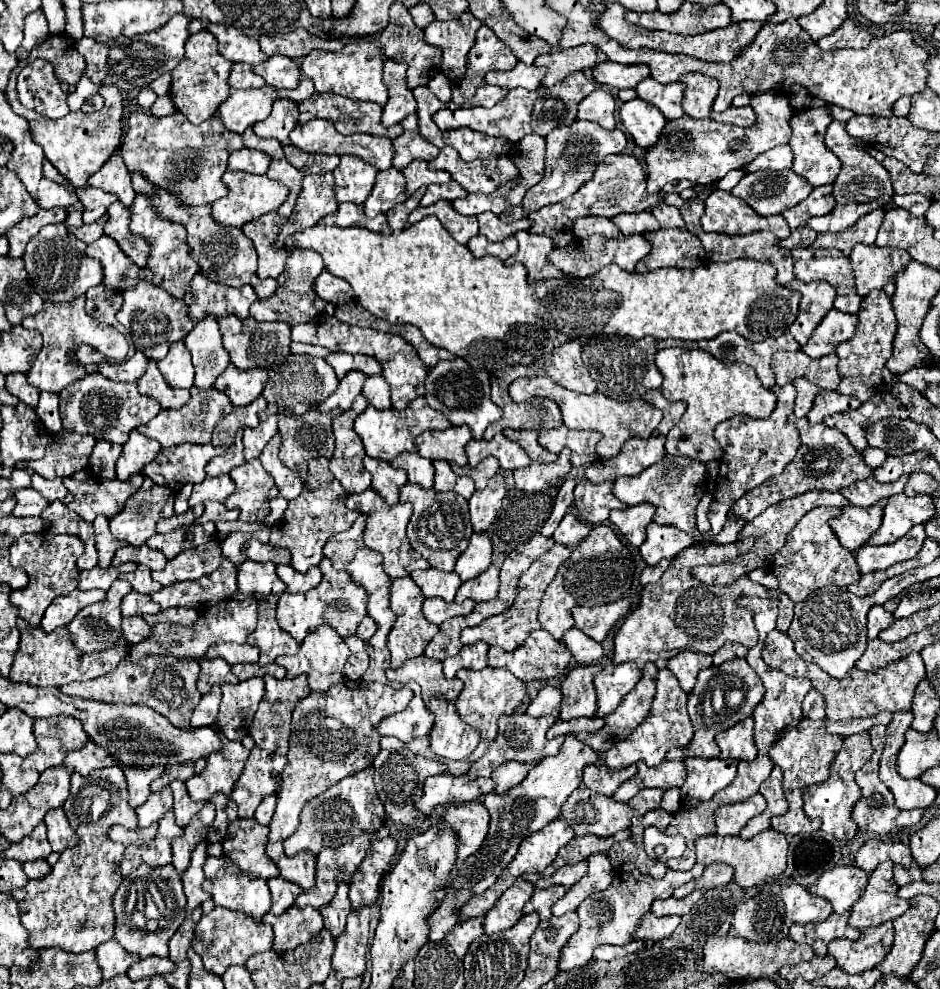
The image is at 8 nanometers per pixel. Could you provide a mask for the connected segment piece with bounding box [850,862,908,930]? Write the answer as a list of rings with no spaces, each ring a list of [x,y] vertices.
[[[884,862],[868,876],[868,890],[852,906],[850,926],[864,930],[888,920],[896,920],[906,912],[908,902],[896,896],[898,884],[894,882],[892,866],[892,862]]]

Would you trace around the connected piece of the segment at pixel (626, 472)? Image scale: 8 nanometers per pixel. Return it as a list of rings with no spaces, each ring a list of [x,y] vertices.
[[[650,436],[650,438],[630,438],[618,456],[612,458],[598,458],[592,462],[584,474],[590,482],[600,484],[606,480],[616,480],[620,476],[636,476],[648,466],[662,460],[666,454],[664,450],[664,436]]]

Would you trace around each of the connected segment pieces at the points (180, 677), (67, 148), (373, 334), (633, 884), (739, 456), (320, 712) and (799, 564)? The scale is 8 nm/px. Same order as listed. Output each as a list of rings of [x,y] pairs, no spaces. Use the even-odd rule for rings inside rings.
[[[158,656],[158,658],[142,658],[132,662],[126,658],[120,662],[110,674],[88,680],[88,682],[70,682],[60,686],[60,690],[68,696],[100,700],[100,702],[120,702],[120,704],[146,704],[164,718],[170,720],[172,726],[180,730],[190,730],[190,716],[200,702],[202,694],[196,690],[200,666],[192,658],[172,658],[172,656]]]
[[[20,64],[10,72],[6,96],[10,100],[10,106],[16,114],[24,116],[30,122],[30,134],[36,144],[42,146],[46,158],[56,166],[56,170],[66,176],[66,180],[74,188],[86,188],[88,186],[88,176],[100,170],[100,166],[110,158],[114,152],[118,152],[120,146],[120,118],[122,118],[122,96],[120,90],[114,86],[102,86],[100,94],[104,96],[104,108],[100,112],[84,114],[84,112],[70,112],[62,120],[50,120],[46,116],[38,116],[34,110],[28,110],[26,106],[20,104],[18,92],[16,92],[16,76],[18,76]]]
[[[322,316],[318,322],[306,322],[298,324],[292,328],[292,340],[294,342],[304,342],[304,344],[318,344],[334,352],[350,352],[350,354],[370,354],[382,364],[382,376],[390,384],[392,390],[392,406],[396,410],[404,410],[414,398],[424,394],[424,380],[428,374],[428,368],[422,364],[418,358],[414,346],[404,342],[402,336],[398,334],[386,334],[378,332],[372,328],[358,328],[350,324],[338,322],[334,316]]]
[[[696,864],[688,872],[676,872],[676,870],[668,870],[666,876],[662,880],[654,880],[650,876],[644,876],[640,870],[632,870],[632,872],[622,872],[618,876],[614,876],[614,882],[610,884],[608,890],[602,892],[594,892],[592,896],[588,896],[580,906],[578,906],[578,918],[580,918],[580,926],[578,930],[570,936],[568,944],[562,948],[560,954],[560,962],[558,968],[560,970],[572,970],[576,966],[584,966],[590,962],[592,958],[592,950],[600,944],[616,944],[616,946],[624,946],[632,940],[632,934],[640,922],[640,918],[650,912],[650,906],[654,900],[664,900],[670,898],[674,888],[692,882],[698,878],[703,870],[703,866]]]
[[[792,384],[786,386],[772,386],[770,388],[776,396],[776,408],[770,414],[770,418],[750,418],[750,416],[734,416],[730,420],[724,420],[722,424],[716,426],[716,440],[724,448],[724,456],[720,460],[720,472],[718,472],[718,484],[716,484],[716,494],[714,502],[710,504],[708,518],[710,518],[710,532],[702,532],[702,540],[714,538],[722,526],[726,524],[726,514],[730,506],[742,498],[742,494],[754,490],[762,482],[766,482],[770,476],[780,474],[784,466],[794,458],[798,446],[800,446],[800,434],[792,422],[788,422],[788,416],[792,414],[794,408],[794,398],[796,390]]]
[[[344,678],[326,692],[310,692],[296,704],[290,724],[288,764],[282,770],[282,788],[270,822],[270,842],[284,840],[296,832],[300,810],[310,798],[326,792],[342,778],[372,766],[380,752],[380,734],[374,726],[390,714],[402,712],[410,700],[412,690],[406,686],[392,688],[386,684]]]
[[[814,508],[808,514],[802,516],[802,520],[796,524],[796,528],[788,534],[786,546],[776,552],[771,572],[780,582],[780,590],[786,592],[794,602],[802,602],[810,592],[836,584],[836,586],[850,586],[858,582],[860,570],[854,554],[848,552],[832,532],[830,524],[830,512],[828,508]],[[806,568],[806,570],[804,570]]]

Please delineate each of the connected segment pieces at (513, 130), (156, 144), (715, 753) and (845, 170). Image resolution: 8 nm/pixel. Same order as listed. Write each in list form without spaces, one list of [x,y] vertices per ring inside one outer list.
[[[574,72],[562,82],[558,82],[552,88],[536,88],[536,90],[524,90],[524,88],[514,88],[508,92],[508,96],[498,102],[492,108],[444,108],[434,116],[434,122],[442,130],[452,130],[452,128],[472,128],[478,132],[484,132],[488,136],[500,136],[508,138],[512,142],[518,142],[524,134],[540,134],[548,136],[554,128],[562,124],[570,124],[576,120],[576,108],[578,104],[592,92],[596,90],[596,82],[590,80],[584,72]]]
[[[138,112],[128,116],[128,130],[120,154],[128,170],[140,170],[158,188],[174,192],[184,206],[200,206],[212,204],[228,194],[222,174],[226,172],[230,152],[238,148],[244,148],[240,134],[226,130],[220,116],[194,126],[182,112],[162,118]]]
[[[734,658],[728,660],[720,666],[710,666],[706,670],[702,670],[698,674],[698,682],[694,686],[694,690],[688,694],[688,714],[690,714],[690,722],[694,726],[694,738],[690,740],[688,746],[684,748],[674,748],[666,754],[666,760],[686,760],[686,758],[718,758],[720,756],[720,748],[714,742],[714,736],[730,726],[734,726],[736,722],[752,716],[756,704],[762,700],[764,694],[764,686],[758,678],[758,674],[754,674],[754,670],[750,670],[748,662],[744,658]]]
[[[832,122],[828,126],[828,132],[826,132],[826,138],[824,138],[824,144],[828,150],[832,150],[840,162],[842,162],[842,170],[834,182],[834,198],[836,198],[836,206],[830,214],[826,216],[820,216],[820,218],[810,218],[808,220],[808,226],[812,230],[818,230],[818,232],[840,232],[840,230],[846,230],[850,226],[854,226],[858,222],[858,218],[866,216],[868,212],[876,210],[876,208],[884,208],[892,196],[894,196],[894,190],[892,190],[892,180],[890,180],[890,174],[888,170],[876,162],[868,150],[864,146],[858,146],[858,140],[852,138],[848,132],[846,132],[846,124],[844,122]]]

